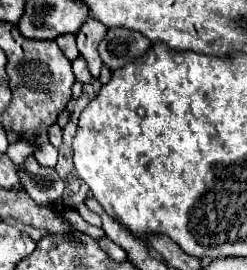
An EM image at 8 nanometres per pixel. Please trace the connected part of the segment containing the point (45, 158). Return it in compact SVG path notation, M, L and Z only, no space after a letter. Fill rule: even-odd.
M52 144L40 146L34 150L34 158L40 162L41 166L54 167L58 159L58 150Z

